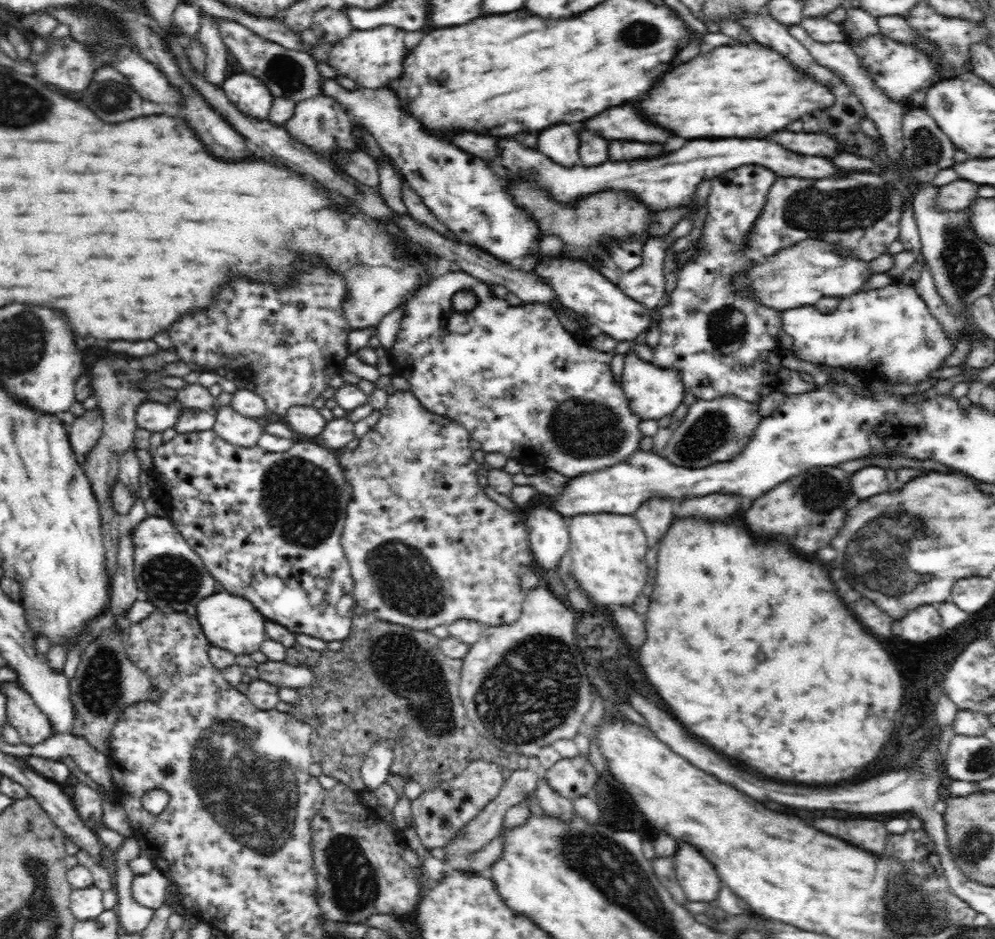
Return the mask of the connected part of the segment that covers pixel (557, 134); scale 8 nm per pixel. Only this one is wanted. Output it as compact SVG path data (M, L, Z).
M556 124L546 128L538 136L540 152L564 168L576 166L580 160L580 140L576 134L576 126L578 124Z

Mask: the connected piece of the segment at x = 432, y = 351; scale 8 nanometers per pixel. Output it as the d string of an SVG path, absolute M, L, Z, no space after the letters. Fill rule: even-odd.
M462 270L450 271L446 276L438 276L438 282L428 284L428 288L424 288L424 292L428 292L428 294L423 296L422 288L420 288L418 294L412 296L412 300L408 300L408 304L403 304L404 318L402 318L394 346L389 355L394 368L392 374L402 376L410 382L409 390L416 395L426 410L463 425L470 433L471 439L482 445L481 450L486 454L501 453L506 459L513 459L522 464L535 463L543 470L554 470L562 476L568 476L568 478L580 476L586 472L594 472L598 469L610 468L612 465L628 460L628 457L634 456L636 452L642 452L640 445L645 436L642 435L640 424L645 419L639 418L635 411L628 407L627 396L623 392L623 384L621 384L620 378L614 376L611 371L610 362L615 356L613 350L601 351L599 348L594 348L594 342L578 342L575 334L564 329L549 305L538 302L522 302L520 305L510 305L508 301L494 294L494 286L486 284L483 280L474 278ZM464 288L468 288L476 294L478 297L477 307L469 313L458 313L452 308L452 296Z

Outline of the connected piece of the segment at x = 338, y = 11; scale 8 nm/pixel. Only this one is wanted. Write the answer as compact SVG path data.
M338 2L335 5L319 9L314 14L311 28L318 40L331 44L344 40L344 37L354 30L345 8Z

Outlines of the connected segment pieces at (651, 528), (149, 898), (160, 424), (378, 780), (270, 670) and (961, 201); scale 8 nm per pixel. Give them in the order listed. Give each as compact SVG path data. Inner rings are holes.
M650 500L633 514L638 519L648 540L647 546L652 549L658 548L659 542L671 527L675 508L676 503L669 502L669 500Z
M156 868L148 874L136 875L131 883L131 897L143 907L154 910L161 908L168 881L169 878Z
M145 401L135 414L137 427L149 430L150 433L162 433L176 428L180 415L186 410L180 402L160 403Z
M385 739L378 740L370 748L361 768L362 780L369 790L375 791L387 780L388 775L391 774L390 767L394 756L391 744Z
M263 661L258 663L259 678L276 688L308 687L314 680L314 673L306 664L290 664L284 661Z
M957 179L956 182L939 188L939 192L936 194L935 208L940 212L956 212L968 208L968 204L974 204L974 200L978 198L976 190L978 190L978 184Z

